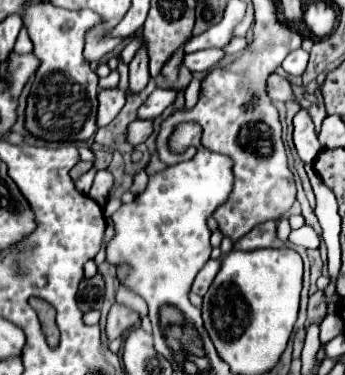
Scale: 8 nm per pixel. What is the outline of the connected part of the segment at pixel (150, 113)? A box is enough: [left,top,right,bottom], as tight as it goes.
[139,89,177,119]

